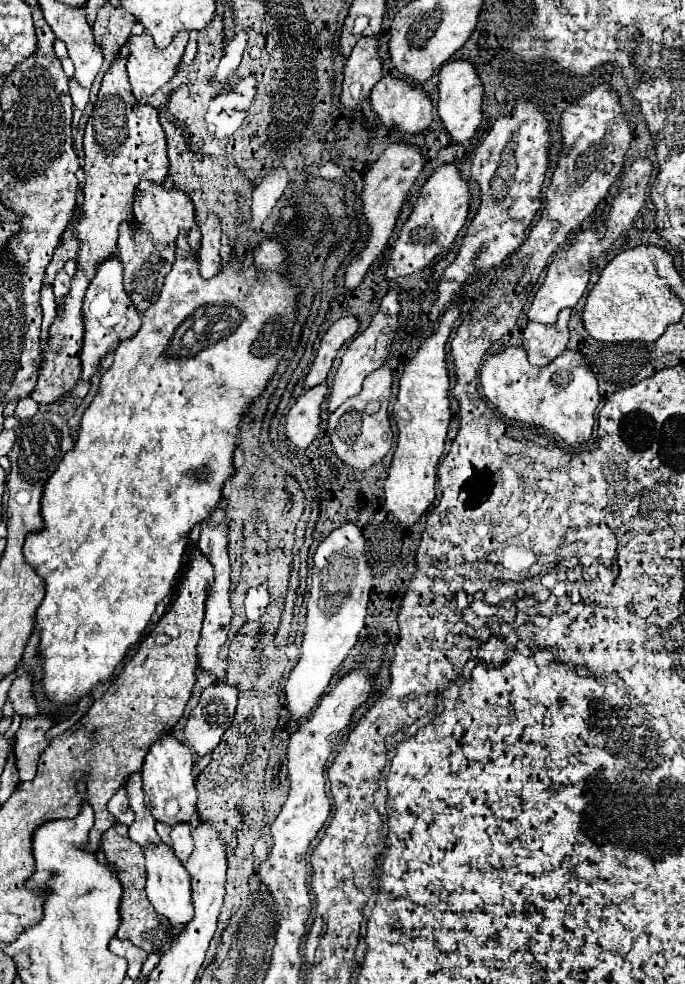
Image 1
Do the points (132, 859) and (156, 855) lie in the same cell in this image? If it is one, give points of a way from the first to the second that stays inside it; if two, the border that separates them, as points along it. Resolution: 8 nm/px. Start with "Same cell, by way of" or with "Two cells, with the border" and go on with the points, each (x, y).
Two cells, with the border (145, 850), (145, 868), (147, 873), (145, 890), (148, 899), (154, 911), (163, 918), (166, 918), (175, 930)

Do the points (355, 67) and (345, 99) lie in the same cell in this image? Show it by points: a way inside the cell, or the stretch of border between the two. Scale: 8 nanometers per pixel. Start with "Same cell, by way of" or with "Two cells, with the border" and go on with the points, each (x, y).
Same cell, by way of (346, 89)

